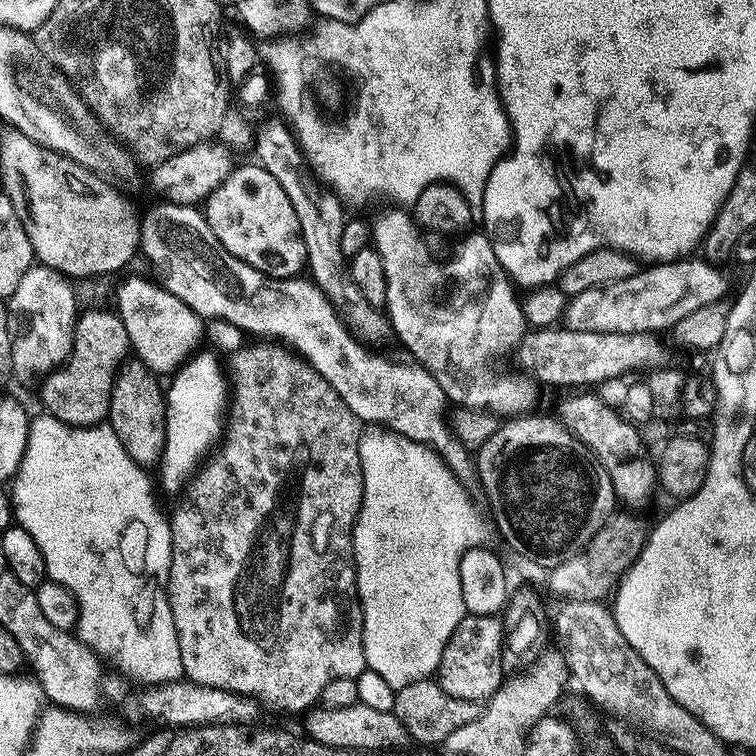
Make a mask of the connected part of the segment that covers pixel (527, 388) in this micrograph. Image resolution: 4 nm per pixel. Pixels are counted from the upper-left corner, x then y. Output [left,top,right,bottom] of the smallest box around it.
[371,206,537,418]

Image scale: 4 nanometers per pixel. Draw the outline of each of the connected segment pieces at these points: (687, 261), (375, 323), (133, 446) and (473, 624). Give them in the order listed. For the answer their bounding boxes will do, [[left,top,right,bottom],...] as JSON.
[[562,258,724,332],[254,119,390,342],[106,358,166,470],[434,614,506,702]]

